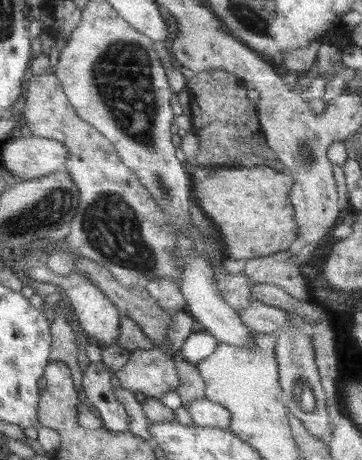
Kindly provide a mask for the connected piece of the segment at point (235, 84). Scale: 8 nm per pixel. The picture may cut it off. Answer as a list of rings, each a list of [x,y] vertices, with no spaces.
[[[173,59],[172,68],[180,71],[189,95],[189,111],[192,131],[199,137],[194,166],[225,168],[226,165],[241,165],[244,168],[266,166],[285,174],[284,165],[274,157],[266,146],[257,119],[258,106],[246,98],[246,88],[239,77],[221,69],[194,73]]]

